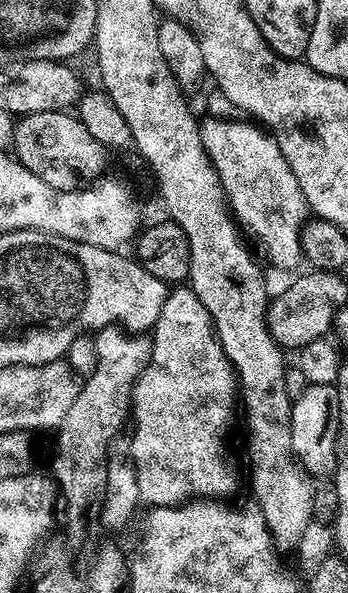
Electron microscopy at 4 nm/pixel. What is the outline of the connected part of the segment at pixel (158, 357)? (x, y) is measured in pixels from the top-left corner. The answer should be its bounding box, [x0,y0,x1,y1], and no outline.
[131,286,241,506]

